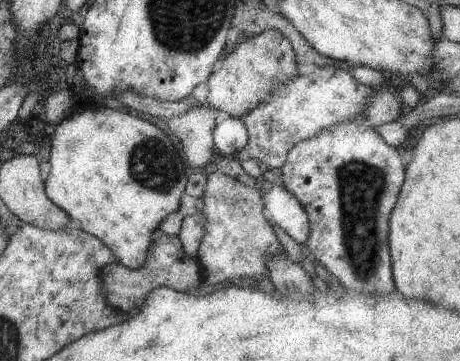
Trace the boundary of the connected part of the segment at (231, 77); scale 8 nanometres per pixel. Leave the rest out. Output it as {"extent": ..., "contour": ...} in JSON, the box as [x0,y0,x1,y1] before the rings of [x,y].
{"extent":[207,29,295,118],"contour":[[[274,29],[265,30],[242,43],[238,43],[224,61],[216,66],[207,78],[207,105],[216,111],[224,112],[227,117],[240,118],[243,114],[256,108],[267,94],[289,81],[295,73],[295,54],[290,43]]]}

